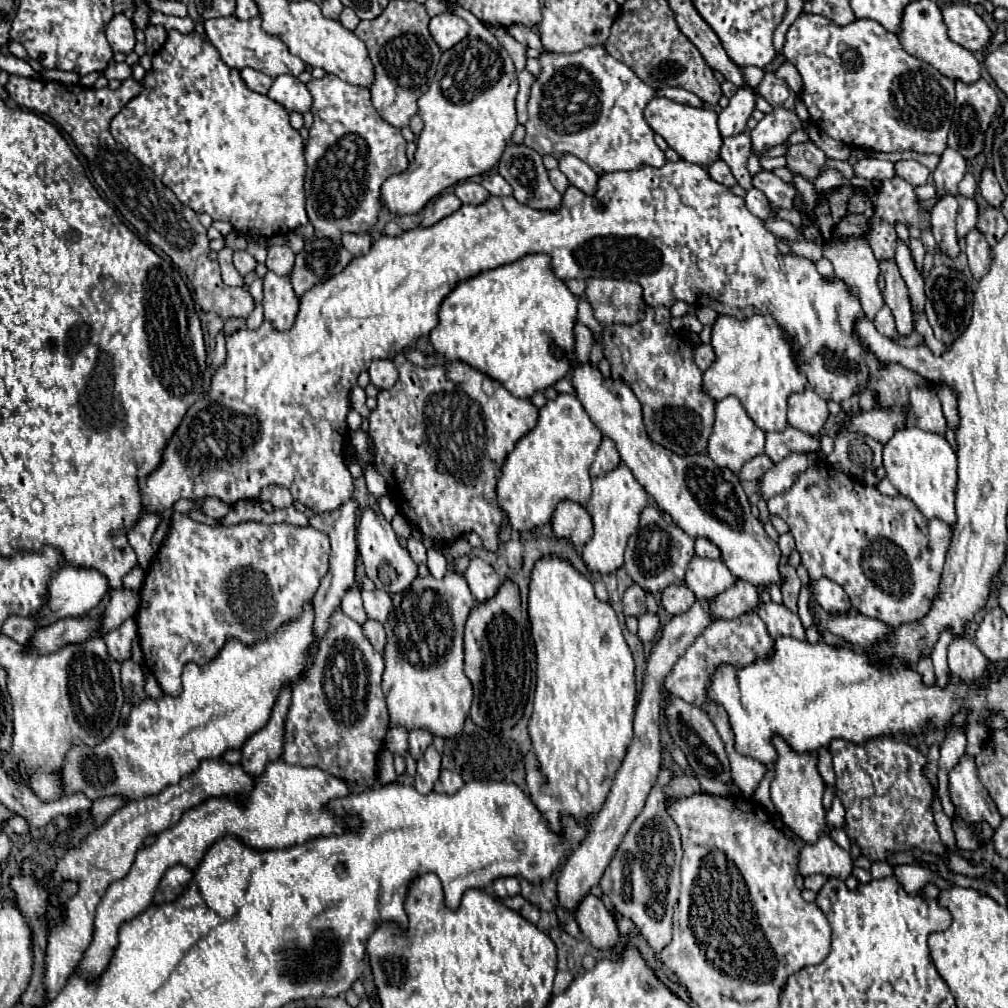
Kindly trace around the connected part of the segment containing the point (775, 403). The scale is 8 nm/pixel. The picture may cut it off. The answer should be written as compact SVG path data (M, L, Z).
M719 316L711 328L711 346L715 350L715 362L703 372L703 392L715 402L727 396L739 398L747 416L763 432L787 428L787 396L791 392L803 392L807 380L797 372L795 352L771 316L753 316L745 322Z

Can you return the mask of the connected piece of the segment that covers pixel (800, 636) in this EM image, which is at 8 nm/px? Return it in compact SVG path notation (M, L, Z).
M775 602L761 604L759 616L767 626L767 632L771 638L775 636L795 636L797 640L805 640L805 628L797 614L793 614L789 608L779 606Z

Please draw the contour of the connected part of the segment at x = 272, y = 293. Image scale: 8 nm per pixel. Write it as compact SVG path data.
M267 272L263 276L263 310L265 320L271 322L273 328L289 330L293 326L299 300L287 276L277 276L275 272Z

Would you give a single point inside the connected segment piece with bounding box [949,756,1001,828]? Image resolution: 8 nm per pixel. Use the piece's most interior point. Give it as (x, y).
(972, 802)

